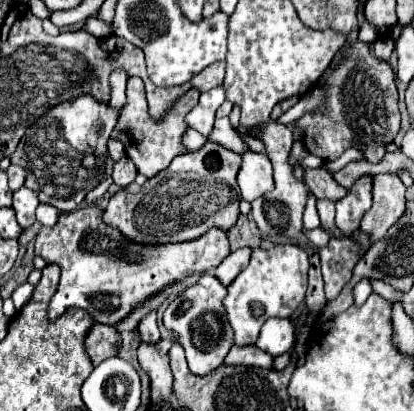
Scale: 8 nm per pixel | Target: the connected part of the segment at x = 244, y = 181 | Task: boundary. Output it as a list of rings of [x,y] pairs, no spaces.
[[[245,151],[241,155],[237,185],[245,201],[253,201],[273,189],[273,167],[265,153]]]

